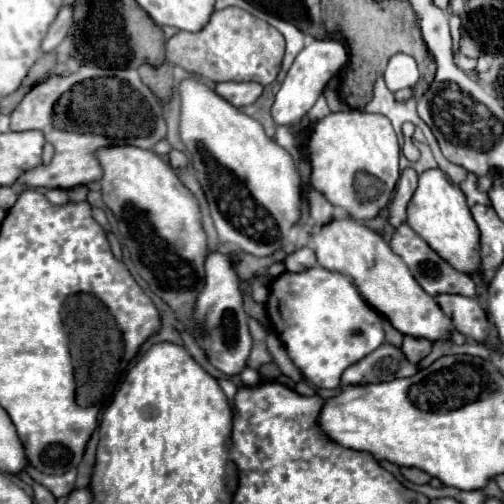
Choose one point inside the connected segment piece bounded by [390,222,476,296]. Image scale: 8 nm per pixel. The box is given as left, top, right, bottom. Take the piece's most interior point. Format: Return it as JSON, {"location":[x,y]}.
{"location":[436,276]}

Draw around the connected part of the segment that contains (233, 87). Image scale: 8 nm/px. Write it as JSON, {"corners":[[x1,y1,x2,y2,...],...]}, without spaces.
{"corners":[[222,82,222,84,216,84,214,90,218,96,228,100,236,108,254,104,262,94,262,86,256,82]]}

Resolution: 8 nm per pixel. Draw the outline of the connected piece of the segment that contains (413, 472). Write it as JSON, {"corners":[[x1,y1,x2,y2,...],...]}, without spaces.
{"corners":[[402,468,402,476,414,484,428,484,432,480,430,474,418,470,418,468]]}

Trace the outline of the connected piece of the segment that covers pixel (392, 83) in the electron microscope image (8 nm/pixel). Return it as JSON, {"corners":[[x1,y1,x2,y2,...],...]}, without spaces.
{"corners":[[408,54,392,56,388,62,388,70,384,72,384,78,392,92,402,90,402,88,412,88,418,80,416,60,412,60,412,56]]}

